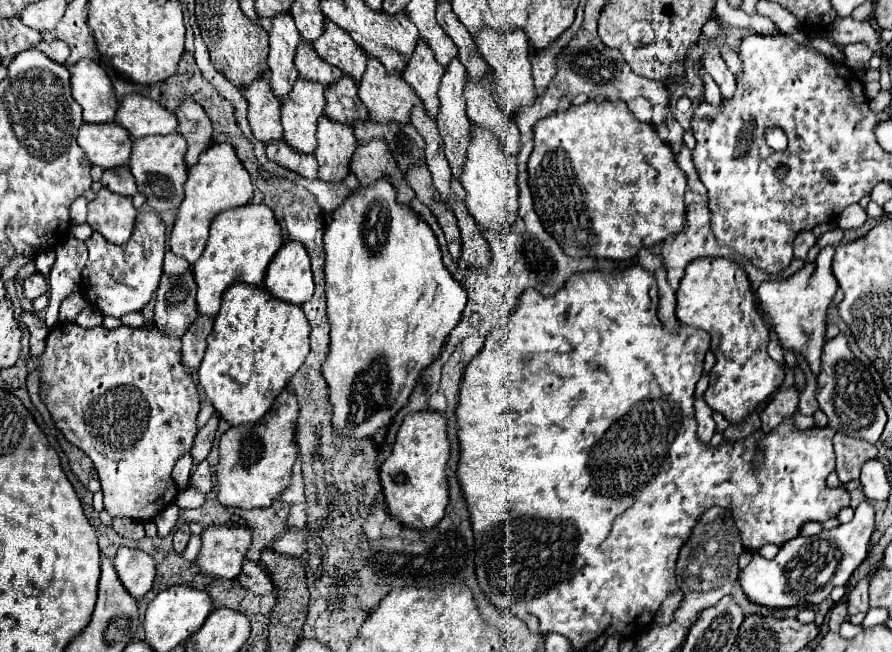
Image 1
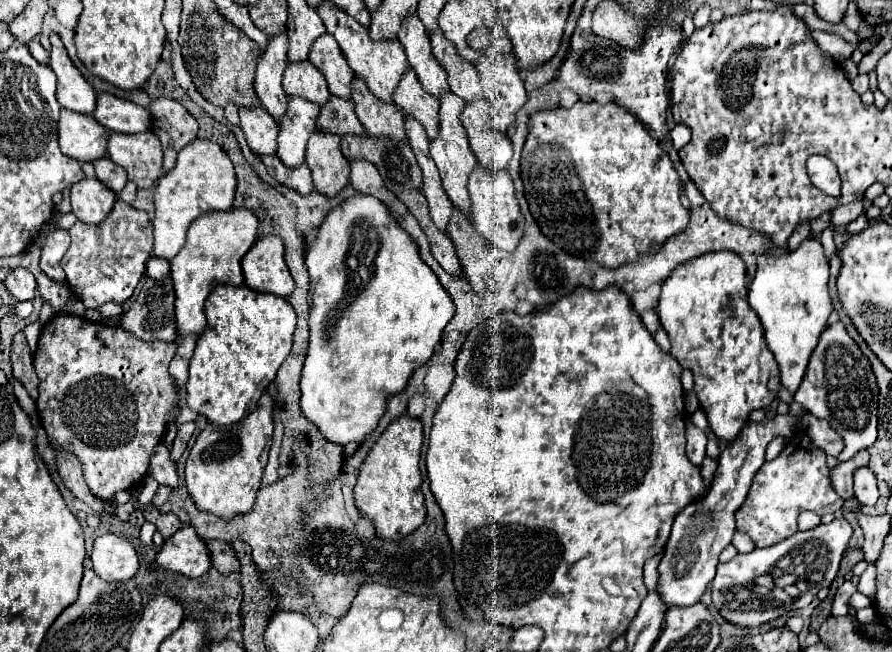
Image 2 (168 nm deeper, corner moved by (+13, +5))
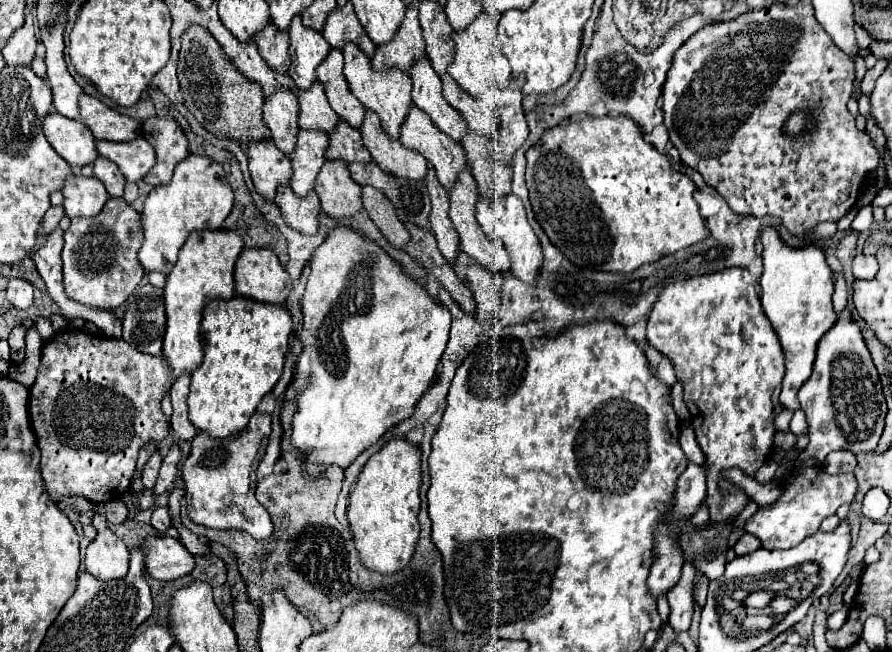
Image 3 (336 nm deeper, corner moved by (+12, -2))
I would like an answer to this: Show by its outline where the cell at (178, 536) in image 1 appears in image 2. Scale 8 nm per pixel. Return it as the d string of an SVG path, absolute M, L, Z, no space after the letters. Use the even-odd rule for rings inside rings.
M161 513L159 519L155 521L155 527L163 535L163 539L169 539L181 527L181 521L177 519L175 513Z

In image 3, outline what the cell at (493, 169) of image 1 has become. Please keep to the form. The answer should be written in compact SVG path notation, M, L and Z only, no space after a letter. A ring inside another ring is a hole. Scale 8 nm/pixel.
M506 194L502 196L496 204L490 198L478 198L478 206L476 206L476 218L478 224L484 228L484 232L488 234L488 238L498 238L504 242L506 252L510 256L510 270L516 278L520 278L526 284L532 284L536 280L536 270L540 266L542 260L542 250L540 250L540 242L532 230L532 226L526 220L526 212L524 212L524 204L518 196L514 194Z

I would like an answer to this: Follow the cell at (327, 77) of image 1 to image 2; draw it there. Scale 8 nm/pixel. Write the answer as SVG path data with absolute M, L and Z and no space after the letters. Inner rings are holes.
M309 61L301 63L289 63L283 75L283 89L291 97L303 97L307 101L317 103L323 107L329 101L329 89L325 77L315 71L315 67Z

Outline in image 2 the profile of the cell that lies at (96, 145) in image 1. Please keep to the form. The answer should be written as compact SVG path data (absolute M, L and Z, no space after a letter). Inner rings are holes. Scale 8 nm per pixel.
M61 109L57 121L57 139L61 151L79 163L95 161L107 155L107 129L99 125L93 115Z

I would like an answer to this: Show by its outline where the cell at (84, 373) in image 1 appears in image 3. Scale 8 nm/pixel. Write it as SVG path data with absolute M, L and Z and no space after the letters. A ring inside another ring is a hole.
M60 330L56 332L42 348L42 360L40 360L40 368L38 368L38 376L34 386L30 388L30 422L32 422L32 430L36 434L36 442L38 448L42 452L42 460L40 460L40 470L42 470L42 478L46 484L46 490L50 494L50 498L54 502L60 502L62 496L82 496L94 504L104 504L108 500L114 500L118 496L122 496L128 488L130 488L130 480L136 472L136 458L142 446L146 446L148 442L156 442L160 444L166 436L168 436L168 428L170 424L166 422L162 410L160 410L160 402L164 398L164 394L168 394L172 386L172 368L166 362L164 356L150 356L150 354L142 354L136 348L132 348L128 342L124 340L116 340L116 338L106 338L106 336L92 336L80 330Z

